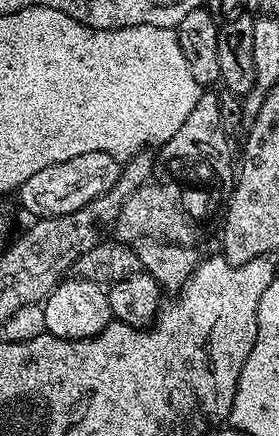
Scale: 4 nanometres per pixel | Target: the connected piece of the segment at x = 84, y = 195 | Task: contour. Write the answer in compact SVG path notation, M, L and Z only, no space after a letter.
M87 152L36 171L20 185L16 196L33 218L54 218L78 211L79 207L104 194L117 182L120 170L119 160L108 152Z

